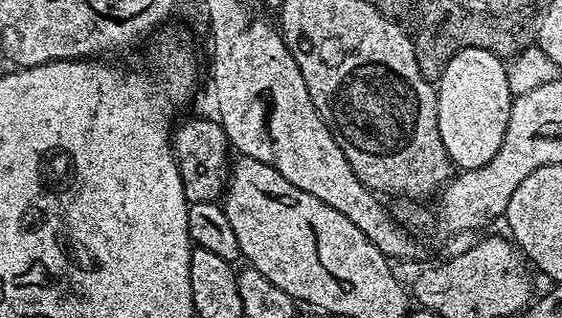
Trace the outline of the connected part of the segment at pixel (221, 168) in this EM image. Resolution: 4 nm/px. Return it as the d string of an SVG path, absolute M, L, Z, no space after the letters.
M190 117L179 129L177 126L173 130L172 144L187 202L217 202L226 192L232 168L232 146L222 129L222 122L217 119L209 121L206 117Z

